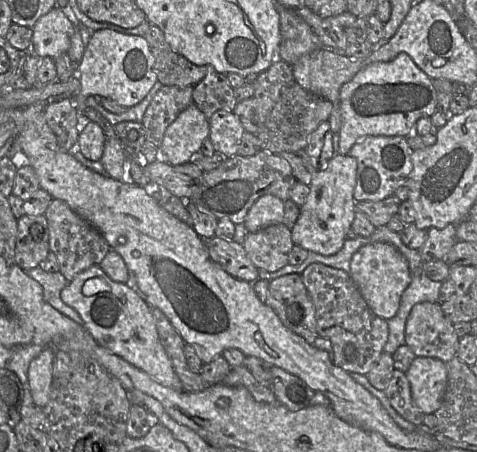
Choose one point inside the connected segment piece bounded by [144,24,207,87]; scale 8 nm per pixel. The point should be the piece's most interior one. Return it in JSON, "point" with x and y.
{"point":[172,69]}

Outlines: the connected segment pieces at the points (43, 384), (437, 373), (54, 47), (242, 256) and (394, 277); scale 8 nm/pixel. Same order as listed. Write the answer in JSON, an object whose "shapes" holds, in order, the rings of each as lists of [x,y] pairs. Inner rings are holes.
{"shapes":[[[[45,347],[28,368],[28,382],[34,402],[44,408],[49,401],[53,380],[55,350]]],[[[416,357],[406,372],[414,404],[423,414],[434,414],[447,387],[446,363],[431,357]]],[[[56,6],[40,17],[32,30],[31,52],[55,60],[69,50],[74,26],[62,8]]],[[[218,237],[206,240],[206,243],[211,259],[231,276],[251,284],[259,279],[259,269],[252,263],[243,245]]],[[[383,242],[359,248],[351,258],[349,275],[371,311],[385,320],[397,314],[402,294],[411,282],[406,258],[396,247]]]]}

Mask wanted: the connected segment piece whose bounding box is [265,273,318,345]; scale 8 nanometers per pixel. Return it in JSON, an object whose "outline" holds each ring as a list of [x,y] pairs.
{"outline":[[[287,274],[270,281],[265,304],[276,312],[288,329],[301,336],[307,343],[314,344],[318,337],[315,307],[303,283],[301,274]]]}

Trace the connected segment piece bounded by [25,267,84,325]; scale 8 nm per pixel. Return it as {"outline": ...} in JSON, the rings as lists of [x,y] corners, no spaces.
{"outline":[[[40,267],[25,271],[42,286],[43,298],[48,304],[79,325],[84,324],[77,311],[66,305],[60,297],[62,289],[69,283],[60,272],[50,273]]]}

